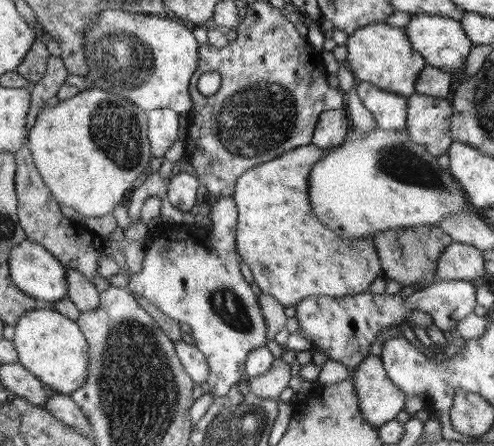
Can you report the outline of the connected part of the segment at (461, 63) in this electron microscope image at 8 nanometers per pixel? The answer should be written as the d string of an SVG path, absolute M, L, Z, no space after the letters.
M426 13L412 15L408 25L404 27L404 32L408 35L412 47L427 61L427 65L451 74L465 67L466 57L474 46L472 40L464 32L462 23L447 16Z

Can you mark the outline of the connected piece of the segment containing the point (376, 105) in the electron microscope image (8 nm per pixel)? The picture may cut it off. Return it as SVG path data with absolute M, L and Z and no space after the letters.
M368 81L355 87L362 104L368 109L378 127L392 132L402 132L407 124L407 97L386 92Z

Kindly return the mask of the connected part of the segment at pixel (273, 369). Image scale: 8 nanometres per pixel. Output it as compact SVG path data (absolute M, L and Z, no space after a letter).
M282 357L274 359L270 364L270 370L262 376L246 378L252 392L261 398L279 400L282 390L290 386L292 380L292 367Z

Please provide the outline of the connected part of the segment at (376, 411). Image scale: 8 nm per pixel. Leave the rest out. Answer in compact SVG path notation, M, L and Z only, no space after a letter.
M368 355L351 374L362 415L371 425L394 420L405 409L406 393L388 378L380 357Z

